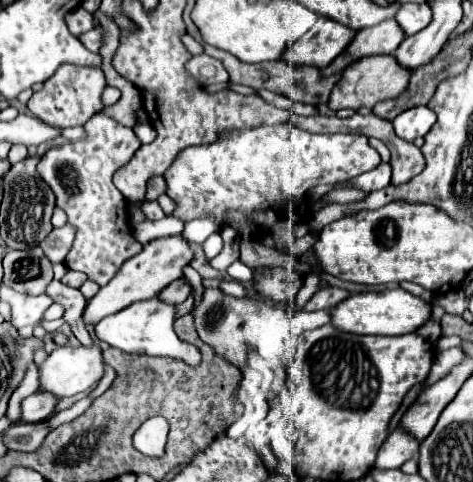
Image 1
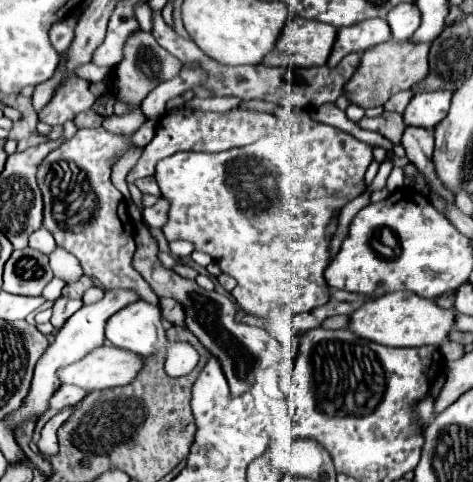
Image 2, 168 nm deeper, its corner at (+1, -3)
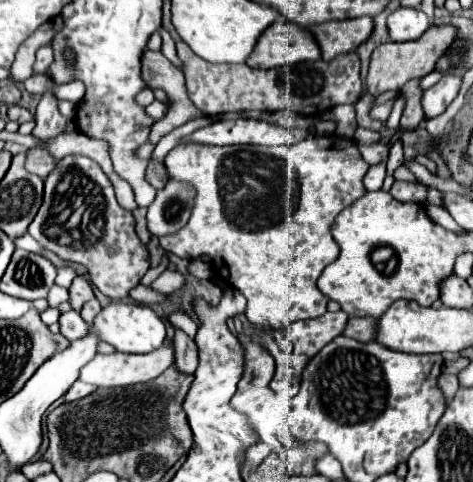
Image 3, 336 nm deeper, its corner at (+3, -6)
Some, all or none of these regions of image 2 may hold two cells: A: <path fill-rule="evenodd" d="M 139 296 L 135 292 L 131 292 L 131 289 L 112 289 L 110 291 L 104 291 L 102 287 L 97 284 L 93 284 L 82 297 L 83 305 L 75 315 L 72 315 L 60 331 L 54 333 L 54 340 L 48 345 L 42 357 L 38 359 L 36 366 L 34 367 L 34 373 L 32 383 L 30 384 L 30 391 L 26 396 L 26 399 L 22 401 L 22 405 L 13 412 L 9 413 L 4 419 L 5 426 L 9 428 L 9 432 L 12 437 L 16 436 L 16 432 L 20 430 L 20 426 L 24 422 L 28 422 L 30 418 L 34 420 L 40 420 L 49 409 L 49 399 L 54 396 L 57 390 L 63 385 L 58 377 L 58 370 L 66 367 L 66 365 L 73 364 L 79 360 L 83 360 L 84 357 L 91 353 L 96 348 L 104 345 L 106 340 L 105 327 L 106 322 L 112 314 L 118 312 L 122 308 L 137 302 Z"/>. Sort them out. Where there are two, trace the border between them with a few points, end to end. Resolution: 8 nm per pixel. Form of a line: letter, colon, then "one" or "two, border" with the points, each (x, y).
A: two, border (105, 291), (101, 299), (83, 305)

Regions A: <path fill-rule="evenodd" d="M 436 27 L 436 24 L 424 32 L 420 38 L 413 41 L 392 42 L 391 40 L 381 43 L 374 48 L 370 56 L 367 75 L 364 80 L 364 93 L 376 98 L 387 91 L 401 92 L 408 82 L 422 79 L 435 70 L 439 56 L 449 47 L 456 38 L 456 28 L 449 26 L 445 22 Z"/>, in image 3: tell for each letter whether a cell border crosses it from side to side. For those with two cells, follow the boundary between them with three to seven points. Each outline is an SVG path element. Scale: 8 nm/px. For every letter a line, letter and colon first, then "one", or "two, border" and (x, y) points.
A: one

